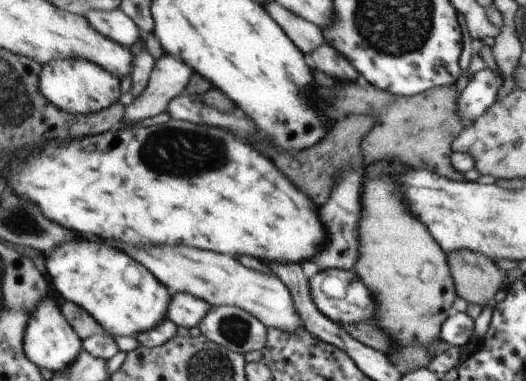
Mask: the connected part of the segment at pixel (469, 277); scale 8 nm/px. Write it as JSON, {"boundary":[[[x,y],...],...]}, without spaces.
{"boundary":[[[458,251],[458,255],[448,255],[450,271],[457,284],[458,297],[468,304],[484,306],[496,292],[510,284],[501,283],[506,272],[498,269],[490,258],[475,251]]]}

